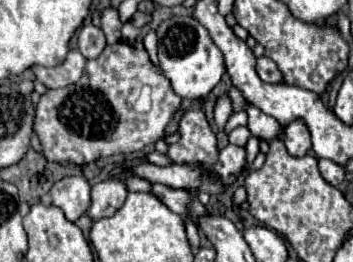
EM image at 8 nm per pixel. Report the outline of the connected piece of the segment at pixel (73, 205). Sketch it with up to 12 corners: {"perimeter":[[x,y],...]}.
{"perimeter":[[64,177],[50,189],[52,203],[68,221],[90,207],[90,183]]}

